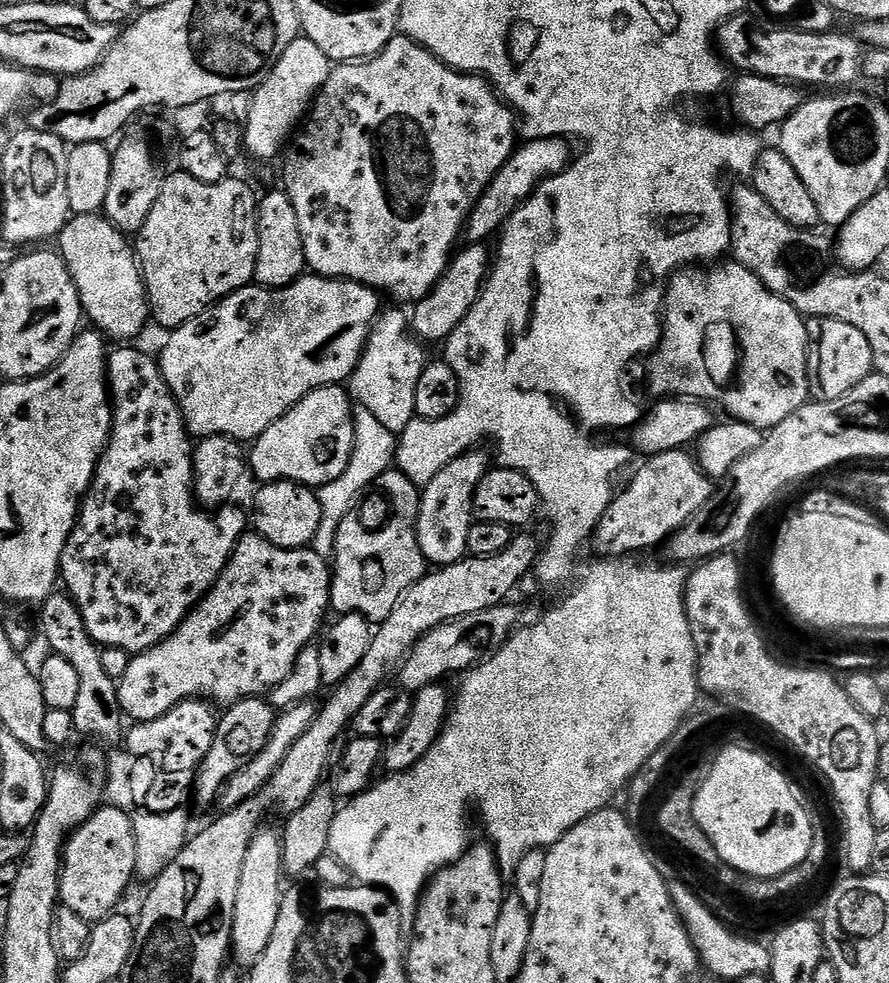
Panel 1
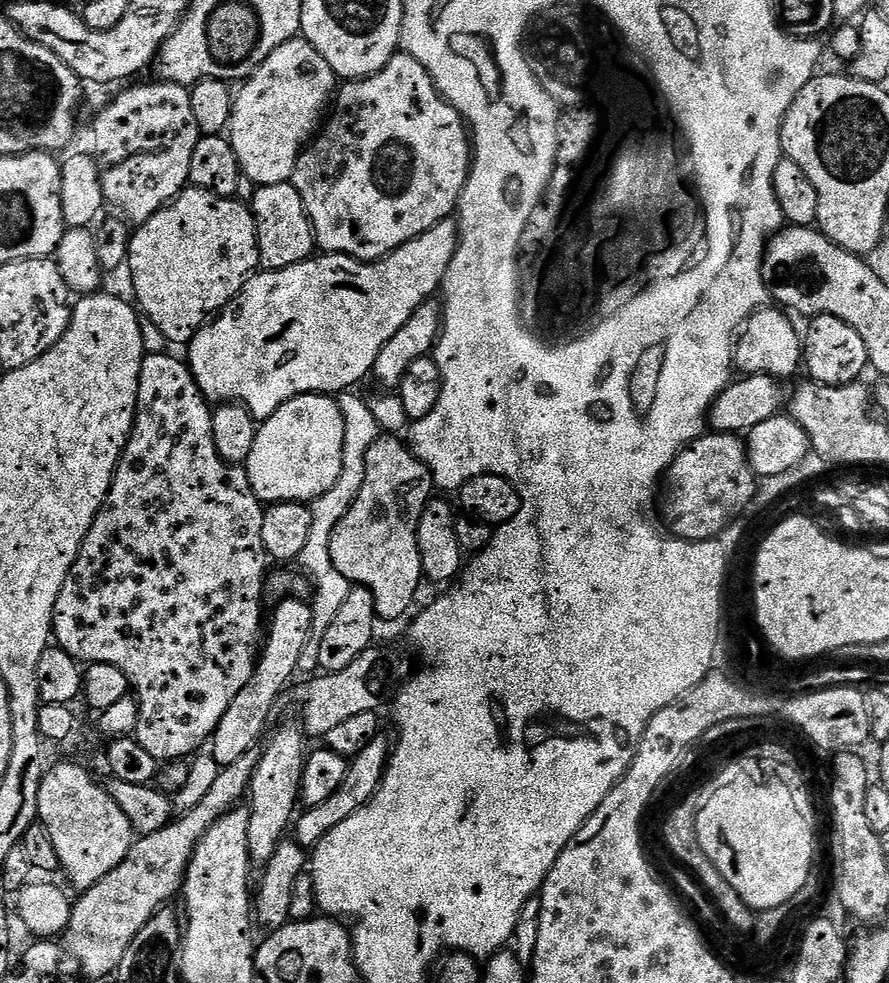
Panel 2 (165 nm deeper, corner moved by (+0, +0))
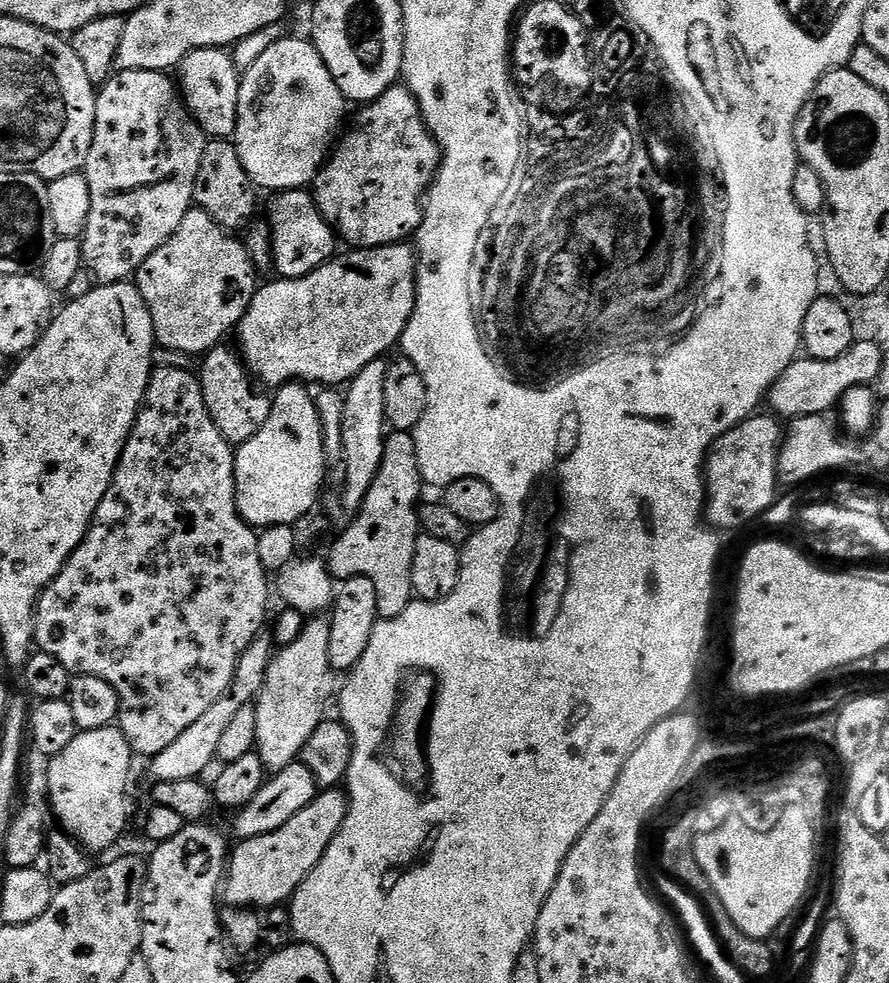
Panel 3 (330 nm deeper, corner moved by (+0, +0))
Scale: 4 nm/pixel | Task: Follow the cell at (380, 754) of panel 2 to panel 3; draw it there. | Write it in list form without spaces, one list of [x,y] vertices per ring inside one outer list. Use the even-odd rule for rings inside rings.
[[[339,787],[325,788],[310,802],[310,806],[302,806],[286,826],[278,826],[278,830],[270,830],[270,834],[255,836],[249,840],[240,840],[231,849],[228,861],[228,871],[224,873],[224,883],[222,885],[222,900],[228,908],[251,908],[253,910],[265,910],[272,908],[275,904],[291,901],[292,896],[302,886],[302,882],[318,866],[322,854],[334,842],[338,830],[342,830],[342,822],[346,822],[348,813],[347,795]]]

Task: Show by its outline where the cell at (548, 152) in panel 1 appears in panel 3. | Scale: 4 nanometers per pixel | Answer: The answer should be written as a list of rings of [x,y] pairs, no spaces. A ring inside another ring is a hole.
[[[408,242],[398,244],[387,244],[381,248],[362,248],[359,250],[348,250],[348,253],[337,255],[335,258],[327,260],[318,270],[306,274],[302,278],[286,280],[283,278],[272,278],[269,284],[261,283],[256,289],[256,297],[252,299],[252,304],[248,308],[248,313],[240,319],[238,333],[240,332],[239,351],[242,353],[243,363],[249,372],[261,385],[283,386],[293,382],[309,382],[320,384],[316,386],[344,386],[348,381],[353,380],[362,370],[362,366],[370,366],[370,362],[387,357],[388,351],[399,345],[400,337],[404,335],[406,326],[414,314],[416,305],[416,253],[413,245]]]

